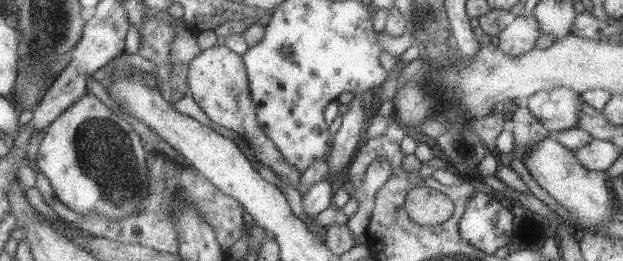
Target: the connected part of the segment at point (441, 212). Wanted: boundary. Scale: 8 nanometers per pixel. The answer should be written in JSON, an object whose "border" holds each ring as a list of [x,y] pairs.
{"border":[[[422,186],[408,190],[404,206],[419,225],[441,225],[453,213],[453,202],[446,195]]]}

